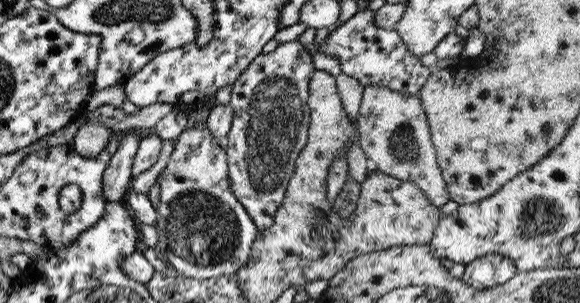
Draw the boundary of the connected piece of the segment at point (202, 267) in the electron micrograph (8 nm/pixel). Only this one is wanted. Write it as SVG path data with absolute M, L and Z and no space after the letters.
M196 122L175 138L173 151L159 173L155 246L181 276L208 279L234 275L246 264L257 230L230 190L223 142L212 136L204 122Z

